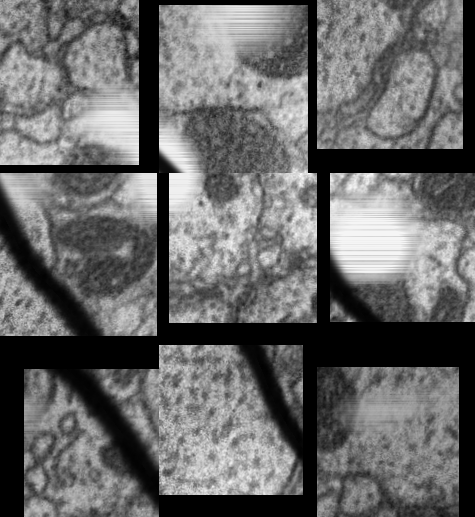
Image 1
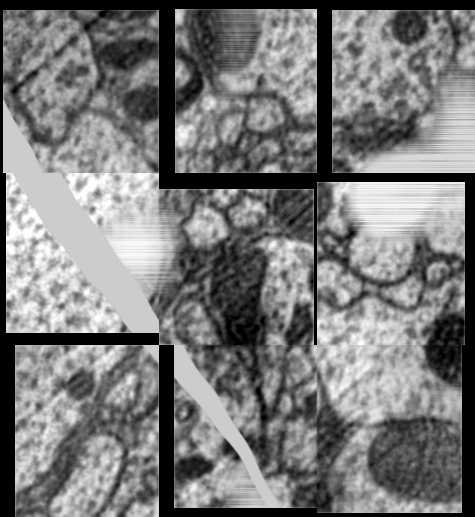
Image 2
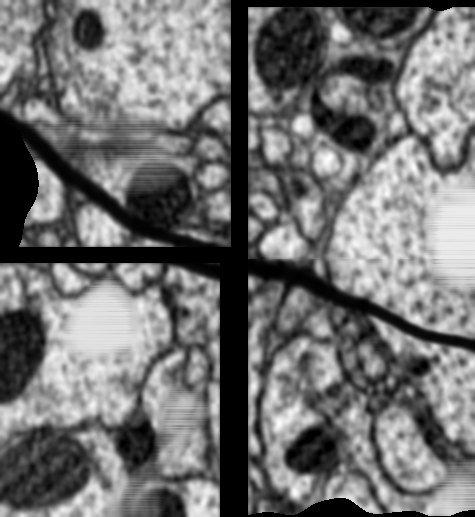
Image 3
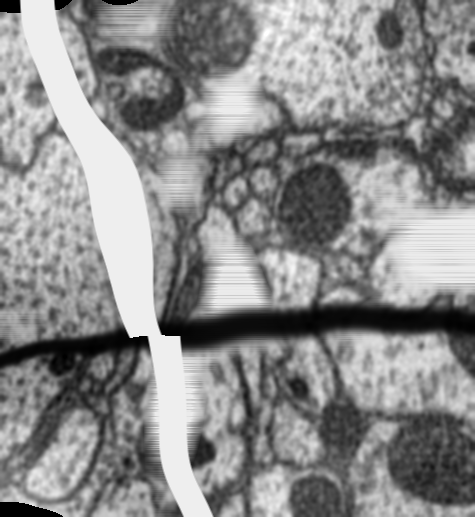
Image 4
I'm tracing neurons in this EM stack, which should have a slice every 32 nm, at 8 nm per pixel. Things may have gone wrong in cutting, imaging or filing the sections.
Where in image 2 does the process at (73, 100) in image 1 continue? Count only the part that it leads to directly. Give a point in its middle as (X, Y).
(437, 268)

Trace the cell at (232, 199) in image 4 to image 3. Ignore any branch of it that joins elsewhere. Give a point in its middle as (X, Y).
(262, 204)

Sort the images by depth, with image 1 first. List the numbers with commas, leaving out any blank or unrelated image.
1, 2, 4, 3

